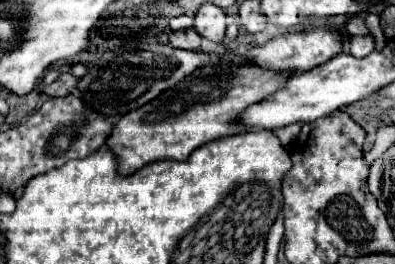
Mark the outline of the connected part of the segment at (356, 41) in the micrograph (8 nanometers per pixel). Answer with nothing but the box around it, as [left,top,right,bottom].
[349,36,375,58]

